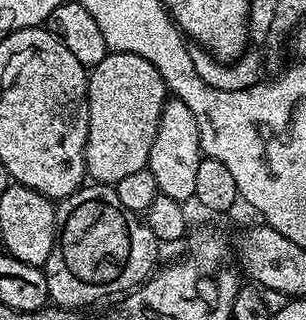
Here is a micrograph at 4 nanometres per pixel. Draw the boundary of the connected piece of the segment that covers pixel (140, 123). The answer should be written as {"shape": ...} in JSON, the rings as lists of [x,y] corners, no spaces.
{"shape":[[[110,52],[88,74],[88,138],[86,140],[86,172],[95,183],[113,184],[132,172],[147,169],[152,140],[168,91],[160,72],[144,60],[128,52]]]}

